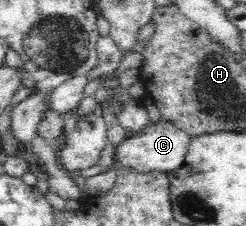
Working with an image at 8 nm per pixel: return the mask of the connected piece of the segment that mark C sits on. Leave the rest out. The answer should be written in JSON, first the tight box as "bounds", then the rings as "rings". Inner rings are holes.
{"bounds":[113,120,192,173],"rings":[[[165,120],[151,122],[141,133],[131,135],[116,146],[113,155],[114,165],[123,164],[142,173],[175,172],[176,169],[181,169],[185,163],[191,139],[192,136],[183,131],[175,122]]]}

